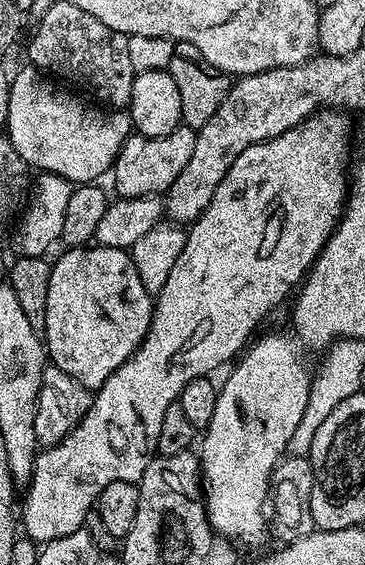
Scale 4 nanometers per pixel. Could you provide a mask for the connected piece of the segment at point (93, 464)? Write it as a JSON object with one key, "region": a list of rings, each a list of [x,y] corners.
{"region":[[[320,109],[310,115],[305,122],[281,133],[281,137],[273,137],[263,143],[249,145],[249,149],[245,149],[245,153],[241,153],[237,157],[237,161],[233,161],[233,165],[229,165],[229,173],[225,173],[225,181],[221,181],[221,185],[217,185],[217,193],[213,193],[213,201],[209,201],[205,213],[201,213],[201,217],[190,224],[185,249],[179,254],[177,261],[173,261],[173,269],[169,269],[169,277],[165,277],[165,285],[157,292],[151,312],[151,327],[141,346],[136,349],[129,361],[125,361],[125,365],[121,365],[121,369],[114,371],[94,392],[91,407],[78,425],[61,442],[40,450],[36,454],[31,481],[25,487],[27,496],[24,499],[22,496],[21,499],[21,527],[22,530],[23,527],[27,530],[24,532],[34,539],[36,544],[52,543],[57,537],[65,537],[65,533],[73,533],[77,528],[84,526],[88,522],[86,520],[87,514],[90,511],[92,514],[101,489],[105,489],[105,485],[109,485],[113,481],[129,481],[138,484],[149,461],[154,459],[157,454],[157,437],[161,437],[161,420],[165,418],[165,409],[169,409],[169,405],[178,400],[181,389],[185,389],[185,385],[189,385],[189,381],[210,376],[212,374],[210,371],[217,370],[222,363],[228,362],[227,364],[230,364],[248,346],[249,340],[256,334],[256,332],[254,333],[255,326],[274,307],[281,306],[286,301],[287,294],[289,294],[289,299],[292,292],[302,284],[307,272],[311,269],[311,264],[315,262],[315,258],[323,250],[323,246],[327,244],[331,234],[335,232],[339,220],[343,218],[343,209],[349,194],[347,119],[343,115],[346,114],[336,113],[331,109]]]}

